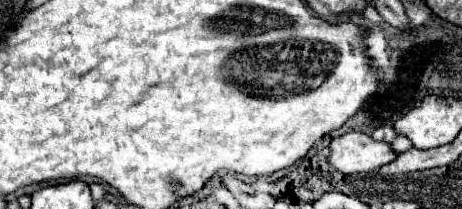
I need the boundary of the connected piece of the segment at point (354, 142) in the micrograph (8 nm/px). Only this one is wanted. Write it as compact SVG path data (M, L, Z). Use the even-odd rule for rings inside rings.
M348 132L348 134L342 134L340 138L334 138L330 142L330 148L332 148L332 154L328 158L328 162L340 170L342 174L354 174L354 172L372 172L372 170L378 170L380 166L388 164L390 160L394 160L398 154L392 150L392 146L388 142L378 142L374 140L372 136L364 134L364 132Z

